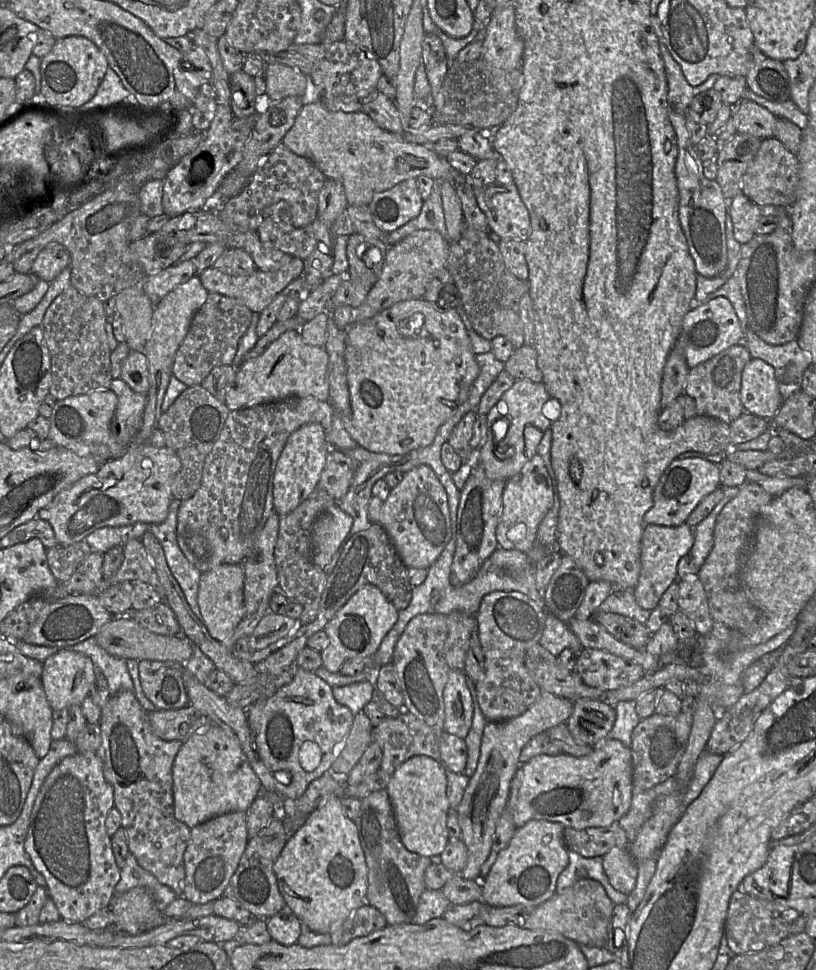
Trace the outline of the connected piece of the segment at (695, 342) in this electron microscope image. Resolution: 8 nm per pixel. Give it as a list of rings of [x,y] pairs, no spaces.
[[[716,297],[695,304],[684,316],[681,333],[676,345],[683,347],[687,364],[690,369],[716,356],[725,349],[743,343],[745,333],[741,329],[739,319],[731,302],[726,297]]]

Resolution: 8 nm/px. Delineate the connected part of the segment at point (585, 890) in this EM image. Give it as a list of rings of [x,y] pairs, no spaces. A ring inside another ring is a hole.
[[[585,878],[574,882],[537,906],[514,905],[495,907],[488,905],[485,924],[490,926],[516,925],[524,929],[540,929],[556,932],[579,945],[605,947],[609,922],[615,903],[604,887],[596,880]]]

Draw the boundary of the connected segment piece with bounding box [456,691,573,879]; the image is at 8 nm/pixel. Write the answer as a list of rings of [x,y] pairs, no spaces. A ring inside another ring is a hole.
[[[542,691],[540,697],[523,714],[506,720],[488,721],[484,727],[477,768],[469,777],[456,811],[461,827],[461,839],[467,847],[467,863],[461,874],[466,879],[480,879],[481,866],[488,858],[496,825],[507,807],[511,782],[520,763],[520,753],[530,739],[560,723],[566,722],[573,711],[573,701]]]

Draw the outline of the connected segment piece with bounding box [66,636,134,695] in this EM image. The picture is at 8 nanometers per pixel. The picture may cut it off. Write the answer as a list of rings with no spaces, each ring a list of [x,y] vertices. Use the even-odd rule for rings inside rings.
[[[94,636],[66,648],[82,653],[92,660],[96,669],[106,679],[110,695],[133,691],[134,686],[127,670],[126,660],[108,654],[98,645]]]

